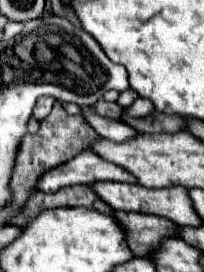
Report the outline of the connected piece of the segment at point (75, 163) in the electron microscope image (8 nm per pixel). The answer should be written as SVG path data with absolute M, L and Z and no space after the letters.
M87 149L81 151L77 157L73 157L71 161L45 171L37 181L37 189L43 193L51 193L67 185L87 185L95 181L137 183L133 175L129 175L125 169L101 159L99 155Z

